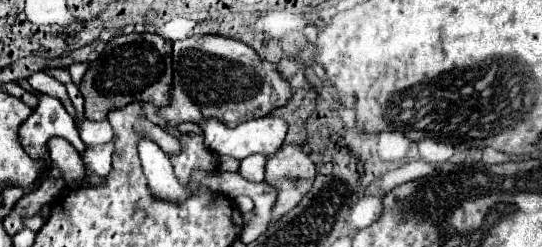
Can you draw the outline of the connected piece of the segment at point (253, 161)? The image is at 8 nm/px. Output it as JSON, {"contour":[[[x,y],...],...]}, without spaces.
{"contour":[[[250,155],[240,161],[238,173],[250,181],[262,181],[264,179],[264,163],[266,163],[264,155]]]}

